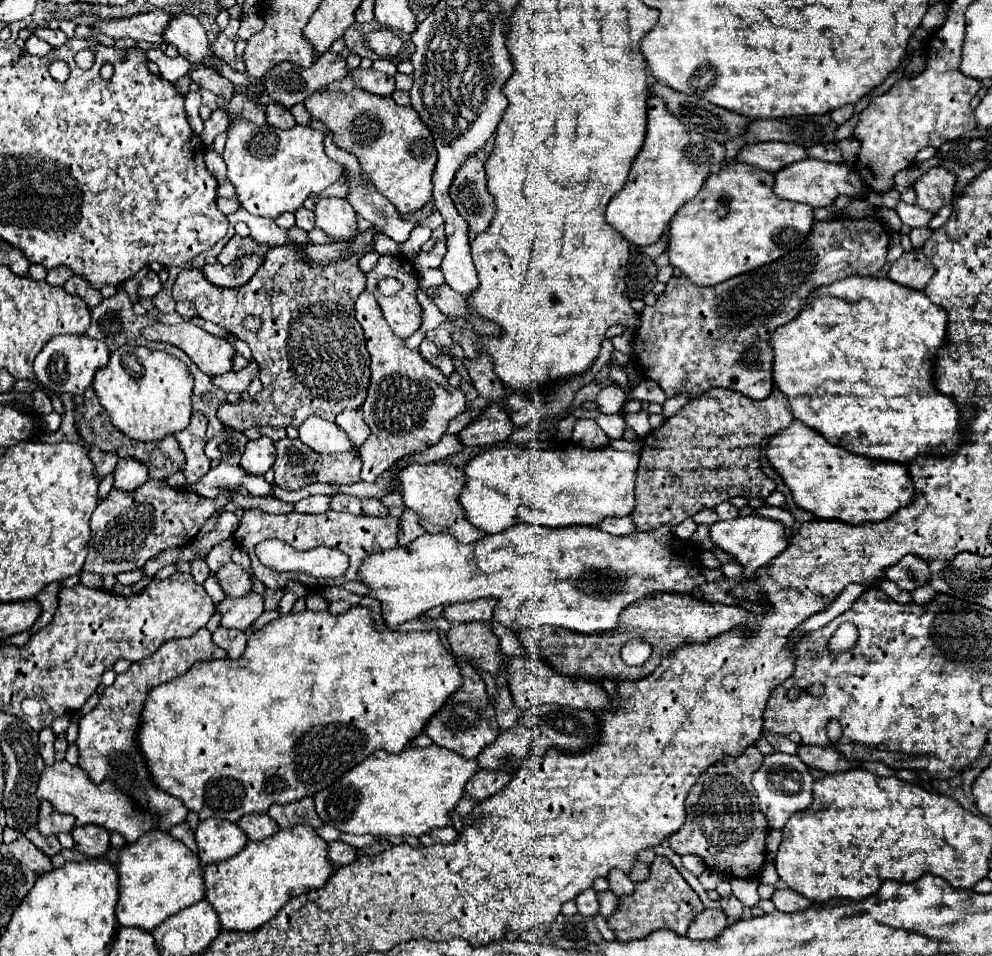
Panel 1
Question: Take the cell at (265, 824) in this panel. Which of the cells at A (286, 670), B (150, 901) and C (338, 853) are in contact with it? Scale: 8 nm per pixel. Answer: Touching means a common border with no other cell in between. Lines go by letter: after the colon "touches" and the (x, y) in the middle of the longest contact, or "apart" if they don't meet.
A: touches (252, 813)
B: apart
C: apart

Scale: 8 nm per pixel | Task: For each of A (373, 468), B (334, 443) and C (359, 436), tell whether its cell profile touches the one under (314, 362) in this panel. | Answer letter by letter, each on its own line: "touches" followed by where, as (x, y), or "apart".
A: touches (365, 345)
B: touches (319, 417)
C: touches (345, 410)

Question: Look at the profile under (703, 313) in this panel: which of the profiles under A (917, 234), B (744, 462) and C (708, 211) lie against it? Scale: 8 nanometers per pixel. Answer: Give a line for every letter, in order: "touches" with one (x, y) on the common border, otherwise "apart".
A: apart
B: touches (734, 391)
C: touches (752, 269)

